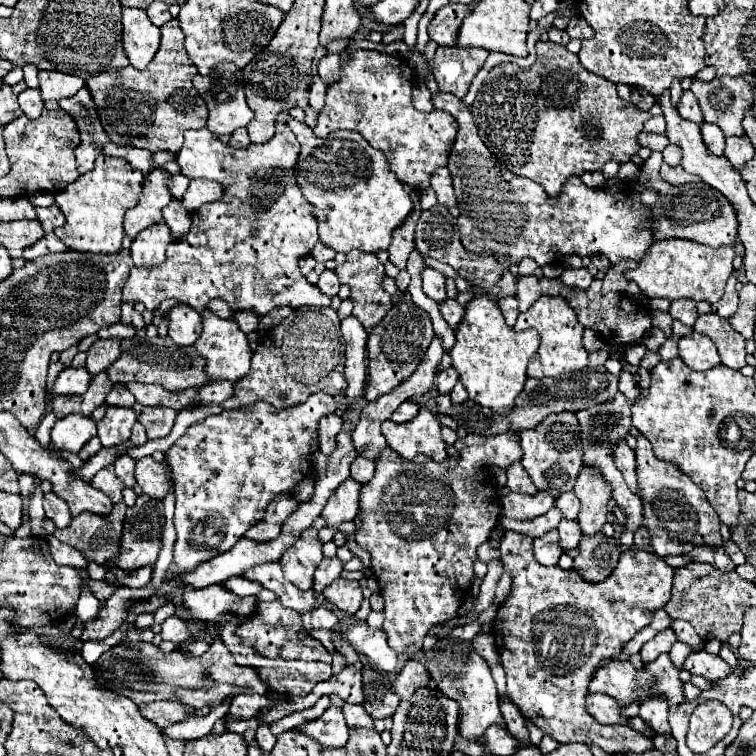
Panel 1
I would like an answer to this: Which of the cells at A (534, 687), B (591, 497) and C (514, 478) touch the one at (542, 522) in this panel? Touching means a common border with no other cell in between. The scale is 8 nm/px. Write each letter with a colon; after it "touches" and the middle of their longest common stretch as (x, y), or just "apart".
A: touches (519, 532)
B: apart
C: apart

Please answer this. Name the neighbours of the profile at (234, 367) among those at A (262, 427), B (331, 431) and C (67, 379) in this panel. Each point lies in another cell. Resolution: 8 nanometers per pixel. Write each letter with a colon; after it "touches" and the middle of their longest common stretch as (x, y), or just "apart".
A: apart
B: apart
C: apart

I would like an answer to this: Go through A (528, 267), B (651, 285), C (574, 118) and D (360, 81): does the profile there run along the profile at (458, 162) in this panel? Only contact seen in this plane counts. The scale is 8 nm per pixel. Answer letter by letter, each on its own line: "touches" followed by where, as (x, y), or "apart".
A: touches (530, 259)
B: touches (646, 250)
C: touches (510, 170)
D: touches (456, 130)

